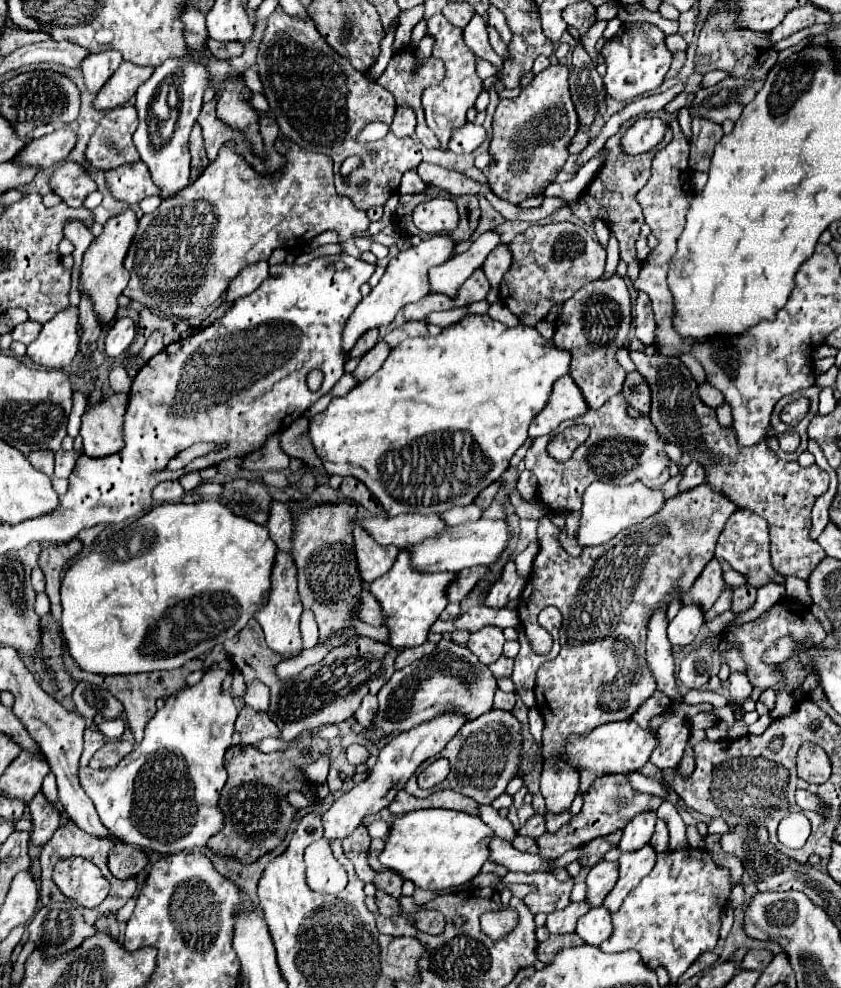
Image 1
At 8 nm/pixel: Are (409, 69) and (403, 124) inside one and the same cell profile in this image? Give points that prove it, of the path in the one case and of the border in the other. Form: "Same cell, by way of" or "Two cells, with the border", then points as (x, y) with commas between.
Two cells, with the border (397, 106), (407, 105), (407, 107), (412, 108), (412, 110), (415, 112), (417, 124), (414, 137)

